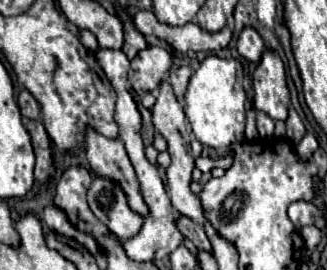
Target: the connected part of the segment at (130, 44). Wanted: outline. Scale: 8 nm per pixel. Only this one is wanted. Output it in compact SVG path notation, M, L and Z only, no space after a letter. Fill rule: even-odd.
M123 16L123 24L125 24L125 44L123 44L123 52L127 54L127 58L135 58L139 50L147 48L147 42L143 38L141 32L137 32L129 20L129 16Z

